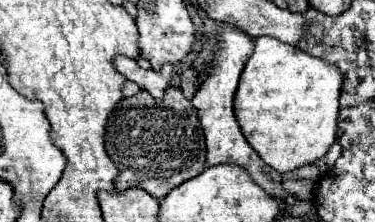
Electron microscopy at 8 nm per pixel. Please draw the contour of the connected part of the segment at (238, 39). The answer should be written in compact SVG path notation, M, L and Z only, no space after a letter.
M226 25L218 37L218 43L216 43L216 53L214 53L214 59L210 63L210 75L206 77L202 87L192 97L192 105L198 111L198 117L200 117L200 123L204 129L204 139L206 139L206 167L214 167L220 163L240 165L242 169L246 169L250 173L252 181L256 185L260 185L266 193L282 197L290 203L290 201L294 201L294 197L290 197L282 189L280 173L274 171L272 167L268 167L258 157L258 153L250 147L250 143L244 139L240 125L236 121L236 115L234 115L234 107L232 107L240 73L242 73L248 57L252 55L252 49L254 49L254 41L244 31L232 29L230 25Z

